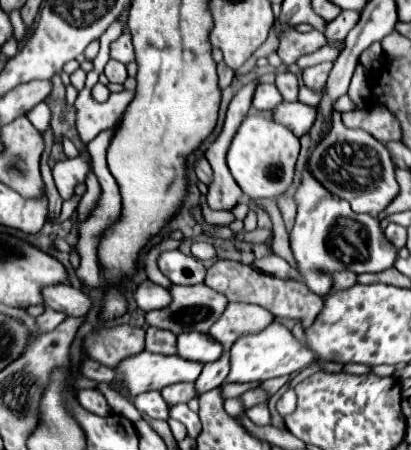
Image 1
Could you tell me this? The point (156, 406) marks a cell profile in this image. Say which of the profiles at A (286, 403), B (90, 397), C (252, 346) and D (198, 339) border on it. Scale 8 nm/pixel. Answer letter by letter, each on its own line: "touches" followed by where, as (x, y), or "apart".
A: apart
B: apart
C: apart
D: apart

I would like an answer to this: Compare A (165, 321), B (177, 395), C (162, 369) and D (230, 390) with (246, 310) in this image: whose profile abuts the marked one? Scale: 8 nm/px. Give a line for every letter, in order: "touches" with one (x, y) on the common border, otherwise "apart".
A: touches (218, 318)
B: apart
C: apart
D: apart

